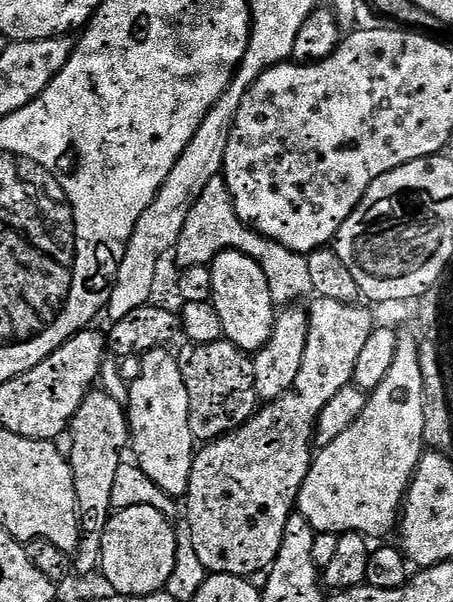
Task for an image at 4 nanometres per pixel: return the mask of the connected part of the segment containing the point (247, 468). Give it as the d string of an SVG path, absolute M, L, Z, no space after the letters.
M317 296L315 300L307 308L306 355L302 355L302 368L298 370L298 379L294 379L294 387L276 401L267 402L233 433L207 442L201 448L204 450L201 453L199 450L193 456L186 494L188 537L192 540L192 553L196 556L197 563L208 569L204 571L209 574L225 573L252 579L255 578L255 573L263 574L272 568L278 547L282 547L282 531L286 531L286 523L294 516L300 488L312 466L314 434L317 432L317 421L322 415L322 409L338 391L353 384L354 367L358 367L358 358L366 348L366 341L370 339L374 328L372 313L364 309L363 304L347 305L338 303L338 299L326 299L322 296Z

